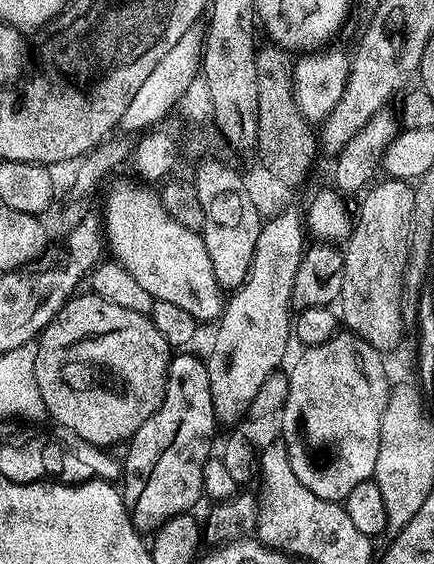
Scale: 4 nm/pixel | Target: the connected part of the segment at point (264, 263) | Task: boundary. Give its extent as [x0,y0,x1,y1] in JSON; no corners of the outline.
[207,209,307,424]

